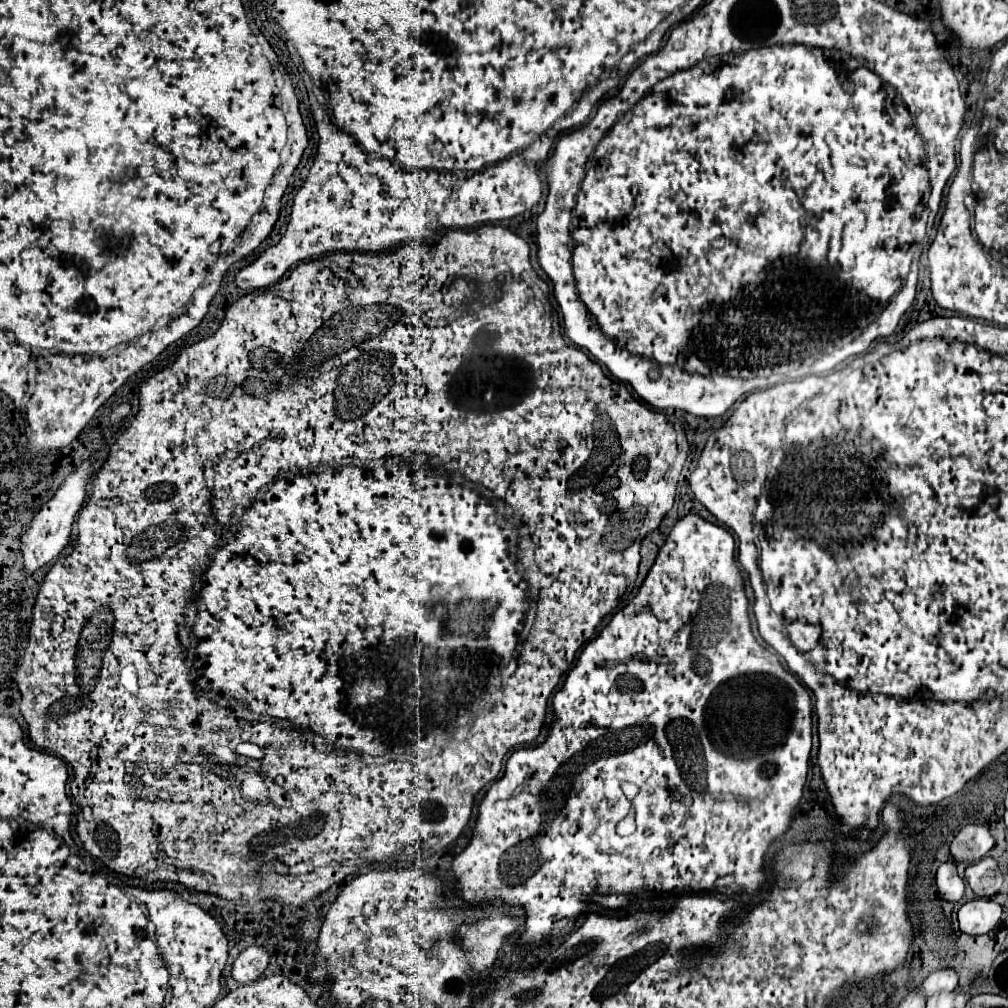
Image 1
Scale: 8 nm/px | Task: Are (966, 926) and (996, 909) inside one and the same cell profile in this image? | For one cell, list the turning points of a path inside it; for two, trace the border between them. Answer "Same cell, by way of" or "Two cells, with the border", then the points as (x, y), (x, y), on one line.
Same cell, by way of (980, 920)

